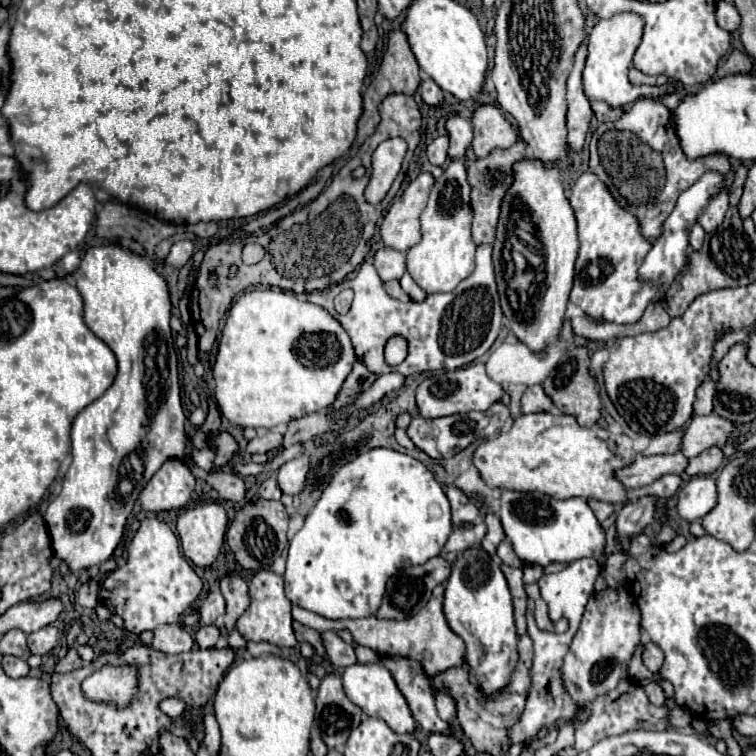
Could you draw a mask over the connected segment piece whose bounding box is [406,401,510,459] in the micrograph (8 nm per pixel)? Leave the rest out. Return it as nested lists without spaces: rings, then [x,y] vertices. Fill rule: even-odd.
[[[498,401],[486,411],[468,411],[468,413],[458,413],[458,415],[448,415],[438,419],[424,419],[422,415],[416,415],[412,417],[412,423],[406,433],[414,441],[414,445],[422,449],[424,453],[428,453],[432,459],[446,459],[478,439],[492,437],[494,433],[504,429],[508,423],[510,423],[510,411],[504,403]]]

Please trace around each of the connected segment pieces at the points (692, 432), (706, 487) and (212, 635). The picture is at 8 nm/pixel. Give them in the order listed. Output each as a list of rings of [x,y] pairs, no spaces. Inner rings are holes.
[[[716,413],[710,415],[694,415],[686,429],[682,431],[682,453],[686,457],[696,457],[704,449],[710,449],[712,445],[724,447],[728,435],[734,431],[732,423],[722,419]]]
[[[696,475],[678,493],[678,513],[682,519],[702,519],[716,505],[716,483],[712,477]]]
[[[204,625],[196,631],[196,643],[202,647],[202,649],[210,649],[218,643],[220,639],[220,629],[216,625]]]

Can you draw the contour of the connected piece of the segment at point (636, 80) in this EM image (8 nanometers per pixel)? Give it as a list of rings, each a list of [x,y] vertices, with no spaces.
[[[632,67],[630,69],[630,81],[634,85],[664,85],[666,77],[652,77],[652,75],[646,75],[646,73],[638,71],[636,67]]]

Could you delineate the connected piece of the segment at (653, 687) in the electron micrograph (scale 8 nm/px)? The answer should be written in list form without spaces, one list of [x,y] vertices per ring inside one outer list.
[[[652,681],[650,685],[644,687],[644,691],[646,691],[646,695],[648,695],[648,699],[650,699],[652,705],[658,705],[658,707],[666,705],[666,695],[664,695],[664,691],[662,691],[662,687],[658,683]]]

